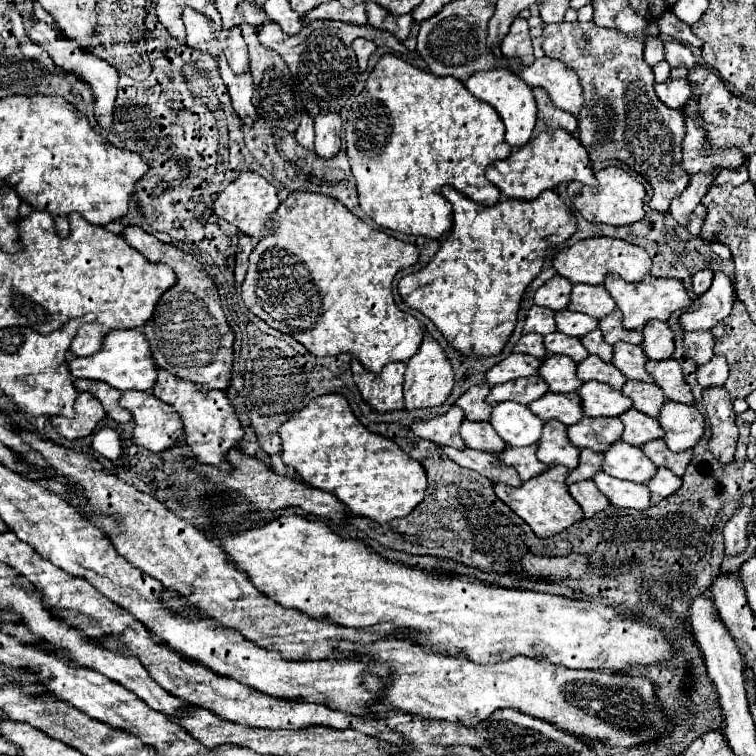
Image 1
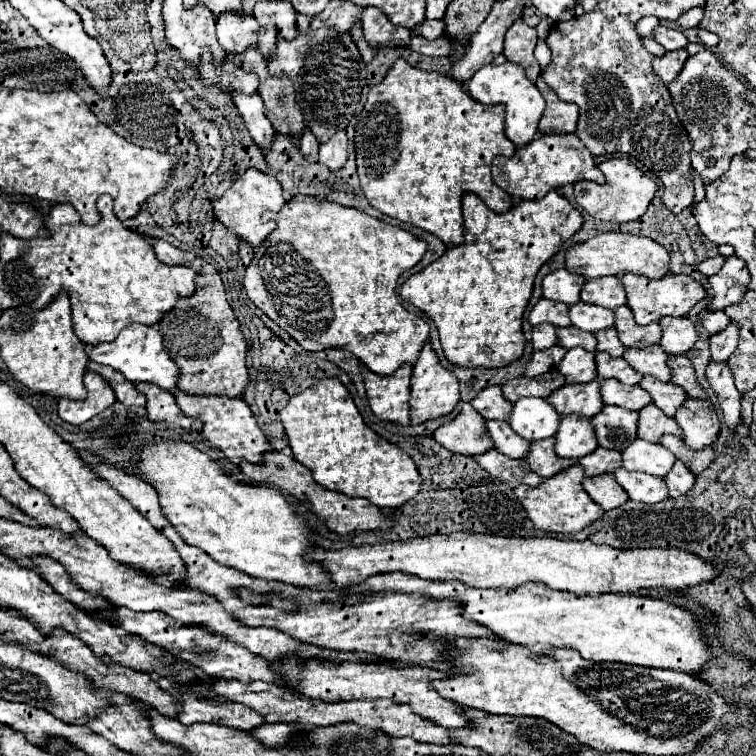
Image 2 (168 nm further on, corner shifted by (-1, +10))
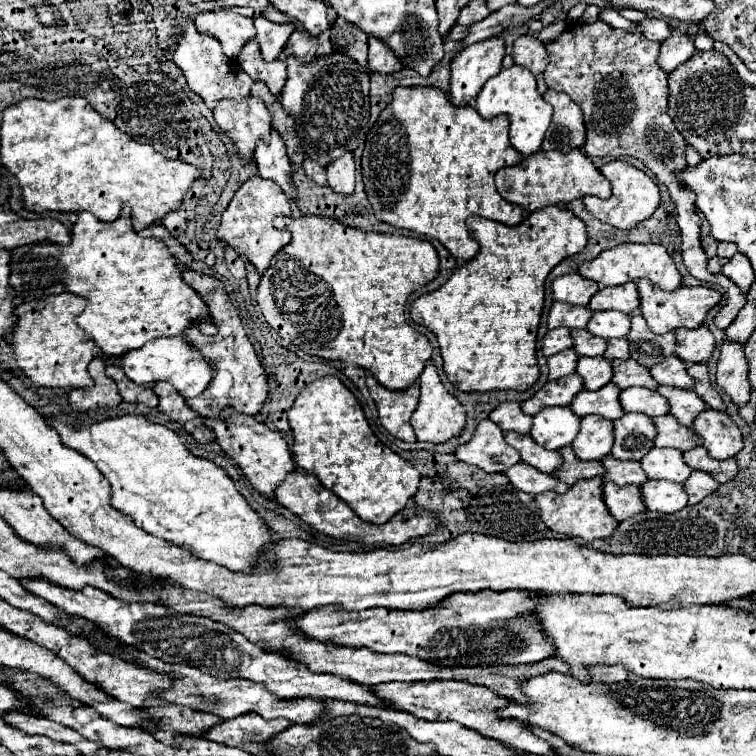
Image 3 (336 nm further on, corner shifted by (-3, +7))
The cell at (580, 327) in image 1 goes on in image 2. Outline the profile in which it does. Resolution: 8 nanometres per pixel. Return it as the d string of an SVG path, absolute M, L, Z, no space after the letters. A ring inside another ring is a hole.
M583 301L569 307L569 317L577 329L589 331L589 333L597 333L601 329L609 329L615 325L615 313L613 311L599 307L599 305L583 303Z

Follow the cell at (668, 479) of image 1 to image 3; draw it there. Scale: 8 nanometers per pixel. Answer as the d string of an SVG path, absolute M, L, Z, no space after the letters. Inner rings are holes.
M693 470L691 476L683 482L683 488L685 488L687 496L689 496L689 504L693 506L693 504L701 502L707 494L715 492L719 488L719 482L715 482L707 472Z

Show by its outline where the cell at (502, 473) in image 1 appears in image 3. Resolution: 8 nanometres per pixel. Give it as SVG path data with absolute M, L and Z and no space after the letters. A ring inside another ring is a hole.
M525 462L513 464L503 474L509 478L509 482L515 488L519 488L519 490L523 490L527 494L541 494L541 492L547 492L547 490L553 490L553 492L563 494L569 488L567 484L559 482L555 476L545 474L545 472L539 472L537 468L527 466Z

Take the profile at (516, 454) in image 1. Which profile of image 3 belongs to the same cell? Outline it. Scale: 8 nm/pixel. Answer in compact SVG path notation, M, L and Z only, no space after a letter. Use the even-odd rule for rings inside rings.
M571 446L567 448L559 448L559 454L563 456L563 464L553 472L561 482L565 484L575 484L581 478L591 478L591 476L601 476L605 470L601 466L601 462L583 462L577 460Z

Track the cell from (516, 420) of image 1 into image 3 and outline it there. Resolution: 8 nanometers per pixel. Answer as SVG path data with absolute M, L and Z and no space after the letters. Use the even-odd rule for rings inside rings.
M543 408L533 416L529 436L547 450L559 450L569 446L579 432L579 416L569 408Z

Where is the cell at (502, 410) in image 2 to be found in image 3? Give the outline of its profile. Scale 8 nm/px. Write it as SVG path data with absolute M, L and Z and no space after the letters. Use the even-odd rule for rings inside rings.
M503 402L503 404L499 404L491 412L489 420L493 420L503 432L515 430L519 434L529 434L529 428L531 428L531 416L521 412L519 402Z

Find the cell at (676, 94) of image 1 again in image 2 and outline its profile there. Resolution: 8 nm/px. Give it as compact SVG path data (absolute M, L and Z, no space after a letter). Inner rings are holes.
M687 49L667 51L661 57L653 57L653 71L663 79L665 85L669 85L677 77L677 73L681 71L681 67L687 61L687 57L689 57Z

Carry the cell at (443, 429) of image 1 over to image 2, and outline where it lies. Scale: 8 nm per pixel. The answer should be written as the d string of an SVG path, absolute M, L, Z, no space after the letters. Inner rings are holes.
M465 403L459 417L439 427L433 433L433 439L451 453L475 457L495 449L493 439L483 435L487 435L485 419L481 417L481 413L477 413L477 409L473 409L471 403Z

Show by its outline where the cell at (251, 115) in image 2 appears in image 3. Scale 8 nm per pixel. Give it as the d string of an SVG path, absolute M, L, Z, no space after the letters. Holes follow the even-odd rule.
M271 130L269 142L259 142L255 148L255 162L259 166L259 176L269 178L287 194L287 198L295 198L295 188L291 182L291 162L285 152L283 138Z

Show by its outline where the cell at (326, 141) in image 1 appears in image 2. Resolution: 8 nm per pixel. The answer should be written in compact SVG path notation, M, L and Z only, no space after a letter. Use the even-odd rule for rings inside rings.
M345 131L337 133L333 141L319 145L319 163L329 171L339 171L347 161L347 135Z

